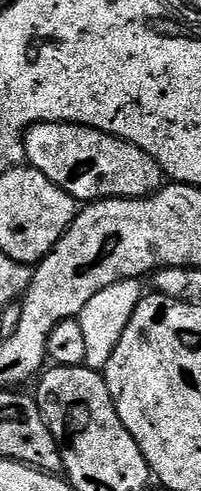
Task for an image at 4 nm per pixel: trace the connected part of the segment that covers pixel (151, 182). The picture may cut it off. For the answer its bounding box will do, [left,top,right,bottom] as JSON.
[24,124,166,202]

